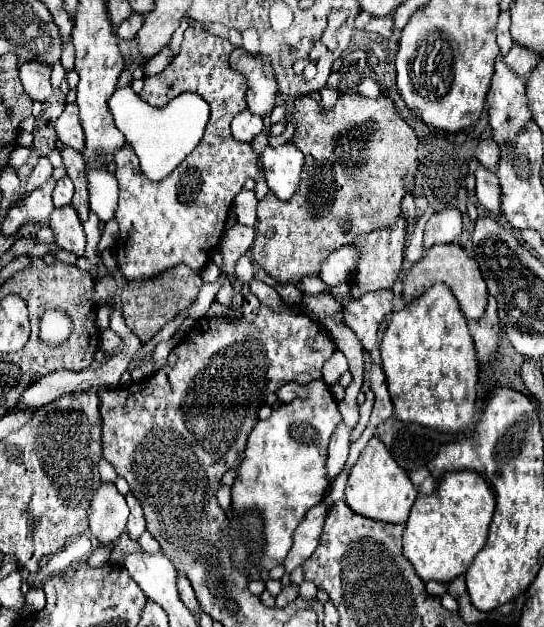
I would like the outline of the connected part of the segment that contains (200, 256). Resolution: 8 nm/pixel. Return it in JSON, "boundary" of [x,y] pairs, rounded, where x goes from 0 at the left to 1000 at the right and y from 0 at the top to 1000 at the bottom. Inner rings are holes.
{"boundary":[[[346,43],[320,97],[294,120],[265,126],[257,158],[272,167],[301,171],[324,152],[349,145],[364,148],[386,167],[390,183],[371,228],[364,228],[313,282],[290,292],[261,279],[254,250],[239,234],[228,234],[210,250],[213,289],[221,298],[221,321],[210,346],[221,372],[210,400],[217,432],[235,448],[283,442],[327,419],[371,432],[408,381],[430,314],[441,308],[452,285],[474,282],[474,250],[460,228],[434,225],[423,209],[423,193],[452,171],[452,126],[423,110],[423,85],[426,72],[419,65],[386,56],[371,43]]]}

